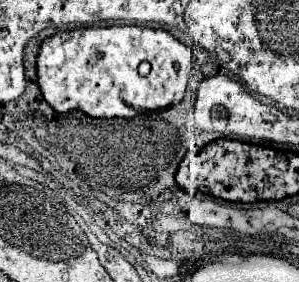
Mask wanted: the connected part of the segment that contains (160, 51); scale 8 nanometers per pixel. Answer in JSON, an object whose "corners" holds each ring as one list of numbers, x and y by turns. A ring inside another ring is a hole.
{"corners":[[87,26,73,28,67,32,57,32,49,36,39,50,37,58,37,76,43,98,57,112,83,110,87,116,95,118,133,118,137,112,159,112,169,106,175,106,183,100,189,74,193,70,191,48,179,42,167,30,155,30,147,26],[147,60,151,62,151,72,141,76,137,66]]}

